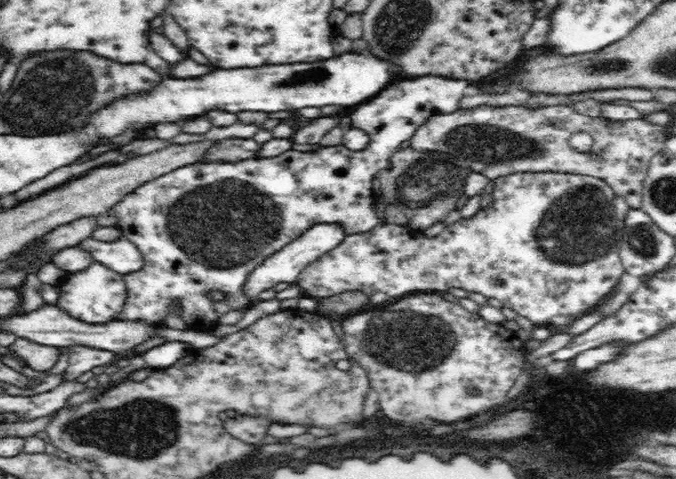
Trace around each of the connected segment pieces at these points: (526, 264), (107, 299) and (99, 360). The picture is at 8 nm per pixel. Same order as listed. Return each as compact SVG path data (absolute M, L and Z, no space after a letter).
M512 173L505 177L493 179L494 186L490 193L492 202L485 209L480 209L474 216L459 219L451 225L446 225L444 230L434 238L427 237L421 231L410 229L408 226L396 225L385 222L375 226L365 233L346 235L341 238L332 250L324 252L308 263L297 276L297 284L304 288L310 297L317 299L333 297L348 291L362 291L374 305L397 301L398 298L412 293L444 292L448 288L462 288L468 292L478 292L487 298L500 300L506 308L512 308L517 314L532 321L534 325L545 325L550 318L555 316L572 316L577 318L587 312L595 310L608 299L611 290L618 284L620 277L625 273L618 246L625 228L624 218L628 205L621 196L618 196L609 184L602 179L581 174L556 174L549 173Z
M96 261L86 266L84 270L67 272L55 285L59 287L59 296L54 305L84 323L99 325L114 320L115 315L122 312L127 297L123 274L110 270Z
M84 345L67 347L69 351L69 364L66 370L65 381L76 381L85 372L91 371L97 366L108 365L118 360L114 353L106 350L90 348Z

